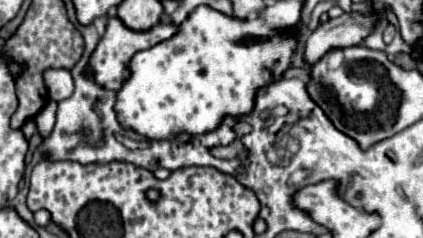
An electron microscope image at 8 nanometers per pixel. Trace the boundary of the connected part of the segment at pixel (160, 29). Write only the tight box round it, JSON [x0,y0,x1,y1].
[85,17,177,91]

